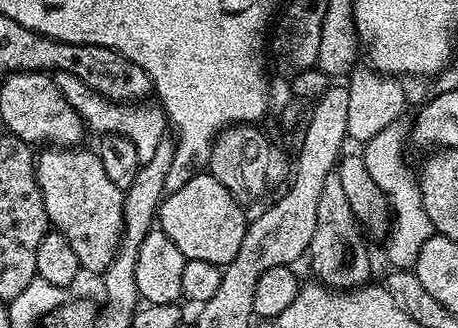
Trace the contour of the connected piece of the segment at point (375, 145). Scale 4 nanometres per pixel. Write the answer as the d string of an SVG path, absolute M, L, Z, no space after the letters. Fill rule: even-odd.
M400 118L392 122L379 134L364 143L361 157L370 179L381 188L388 202L391 221L389 233L386 237L385 252L388 260L399 270L414 267L417 254L435 233L431 219L425 213L423 198L420 196L418 183L410 176L403 152L407 138L411 136L410 121ZM364 150L364 151L363 151Z

